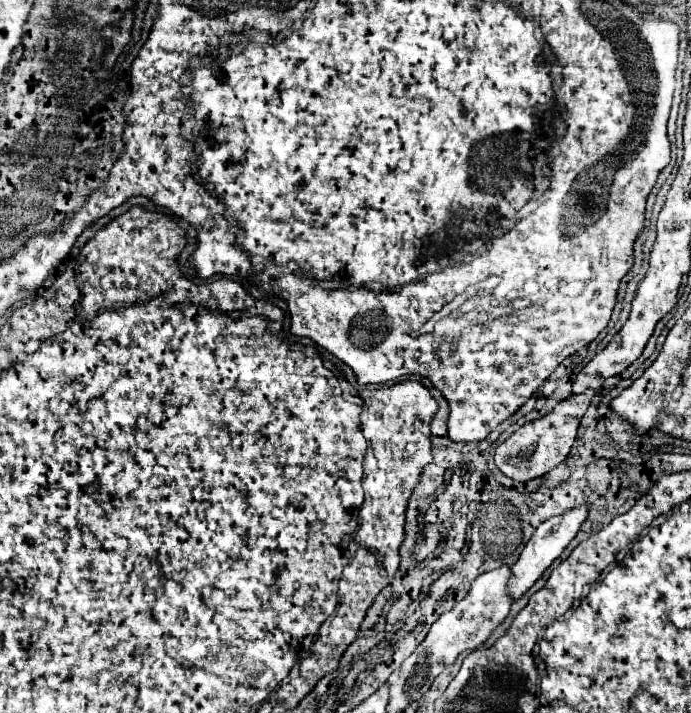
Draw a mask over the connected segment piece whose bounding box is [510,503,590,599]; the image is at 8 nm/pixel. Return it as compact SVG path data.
M582 503L570 511L566 511L562 515L554 515L554 517L546 519L542 525L538 525L532 539L526 543L524 551L520 553L518 561L512 565L512 579L510 579L510 597L512 599L520 599L542 577L542 573L552 565L552 561L562 555L562 551L568 547L568 543L580 531L580 525L586 521L588 511L590 511L590 505Z

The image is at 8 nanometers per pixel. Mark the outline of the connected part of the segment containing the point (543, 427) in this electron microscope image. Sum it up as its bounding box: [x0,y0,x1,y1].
[494,395,588,483]

